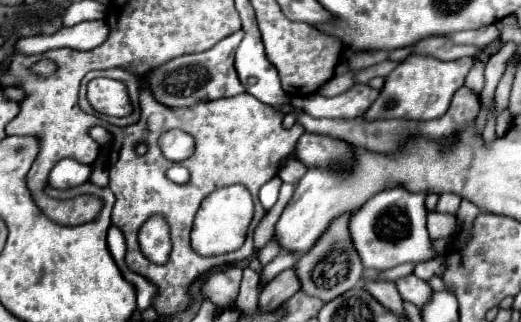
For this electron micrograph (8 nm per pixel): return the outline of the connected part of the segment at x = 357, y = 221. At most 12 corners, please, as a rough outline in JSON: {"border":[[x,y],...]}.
{"border":[[400,184],[354,210],[362,264],[434,258],[426,194]]}

